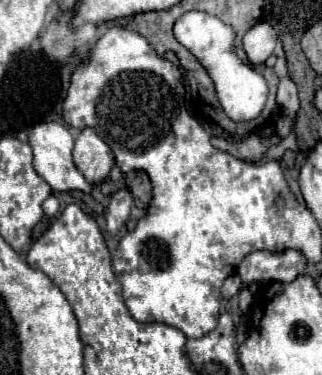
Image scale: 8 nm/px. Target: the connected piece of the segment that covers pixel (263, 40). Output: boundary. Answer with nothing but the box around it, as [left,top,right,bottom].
[243,23,277,65]

